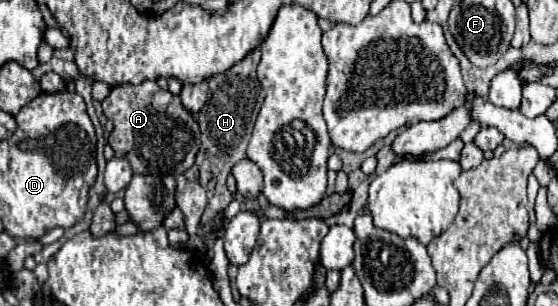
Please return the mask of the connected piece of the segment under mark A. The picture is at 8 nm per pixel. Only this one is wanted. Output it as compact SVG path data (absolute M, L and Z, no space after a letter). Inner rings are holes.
M155 80L111 88L109 96L103 100L103 114L115 126L109 136L109 146L115 150L115 156L131 162L133 174L179 176L193 166L201 146L199 124L181 104L181 98L159 88Z

